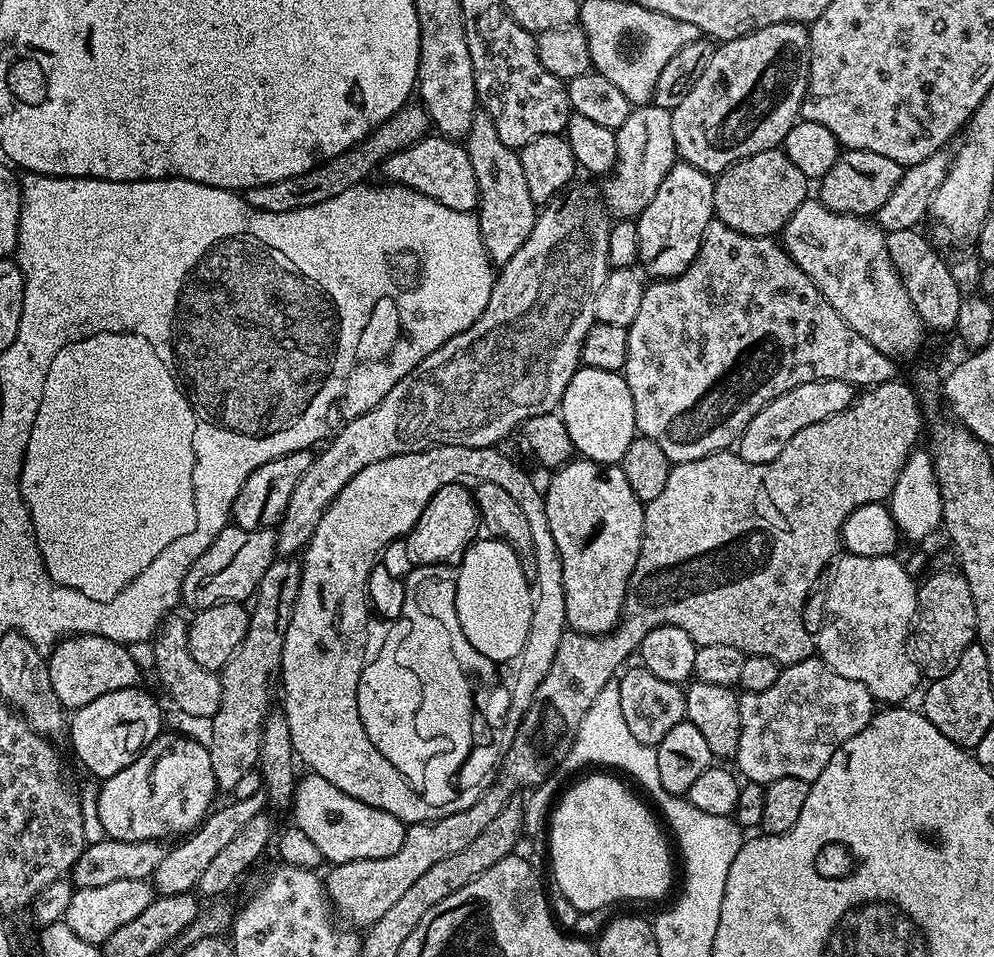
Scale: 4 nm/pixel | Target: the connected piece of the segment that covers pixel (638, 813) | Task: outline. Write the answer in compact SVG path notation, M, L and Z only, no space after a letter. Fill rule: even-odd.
M612 774L604 775L608 776L582 777L573 788L565 790L564 797L562 792L550 812L550 831L547 836L548 848L552 851L554 884L562 890L562 894L566 894L566 898L570 898L581 914L608 908L619 900L656 900L666 895L672 884L672 856L664 841L665 829L661 821L647 803L644 805L623 784L623 779Z

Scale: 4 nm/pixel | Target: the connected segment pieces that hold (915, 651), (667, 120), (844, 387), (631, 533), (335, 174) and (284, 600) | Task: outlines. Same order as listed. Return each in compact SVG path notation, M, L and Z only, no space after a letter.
M936 572L925 584L917 587L916 606L918 619L914 624L914 643L910 651L921 673L929 681L941 680L954 670L954 666L958 666L962 650L976 640L974 594L970 594L963 572Z
M651 102L641 104L633 107L631 114L626 118L626 122L622 122L622 126L615 129L615 134L618 142L618 158L615 168L603 181L605 184L602 204L613 217L636 218L639 217L642 210L646 210L646 206L650 206L654 194L658 194L658 186L662 186L662 178L666 178L666 174L678 163L676 147L674 146L672 113L669 109Z
M815 380L802 382L802 386L794 386L794 390L786 390L786 394L778 394L774 402L762 406L754 418L742 430L738 441L738 454L746 462L765 464L774 462L782 450L786 450L786 442L798 434L806 426L814 426L814 422L822 422L852 405L858 395L857 389L841 380Z
M573 458L562 467L551 473L552 481L548 488L543 489L544 505L546 506L546 522L550 522L550 534L554 534L554 542L558 546L558 554L562 558L562 586L566 590L566 618L568 628L573 632L585 632L588 636L602 636L612 631L620 622L622 606L626 598L626 590L630 582L630 574L638 562L638 550L644 533L644 509L645 505L630 490L630 482L626 482L626 474L615 464L596 464L593 460Z
M409 102L399 108L382 126L378 126L360 144L354 145L349 152L330 158L325 164L306 170L306 174L298 174L294 178L282 178L282 182L270 182L266 186L254 186L247 189L248 204L267 212L289 212L295 208L318 206L318 202L326 202L326 198L334 198L342 194L342 190L356 188L369 179L372 171L379 169L386 158L395 152L406 150L410 145L429 135L430 121L428 111L419 102Z
M277 558L266 574L262 574L262 582L256 587L254 603L248 613L246 638L242 638L242 646L234 650L230 662L226 662L226 666L218 673L222 702L211 716L213 733L207 749L210 766L214 766L216 786L221 793L235 793L239 780L259 765L262 730L273 707L272 683L277 683L280 674L282 642L286 642L286 630L294 614L294 602L298 602L301 567L299 559Z

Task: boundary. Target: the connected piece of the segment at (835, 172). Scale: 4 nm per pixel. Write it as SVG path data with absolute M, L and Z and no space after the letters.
M844 150L818 181L818 198L830 210L845 212L851 216L871 217L894 194L902 178L904 168L894 158L882 154L870 154L870 150Z

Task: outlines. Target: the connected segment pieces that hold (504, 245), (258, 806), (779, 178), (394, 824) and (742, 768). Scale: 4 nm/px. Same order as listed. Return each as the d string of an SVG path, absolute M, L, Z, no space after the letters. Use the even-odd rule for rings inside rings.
M483 110L477 111L466 137L466 147L470 154L474 178L478 182L478 215L482 242L493 265L502 266L510 262L510 258L518 254L522 242L530 238L530 230L534 230L538 215L538 206L534 198L530 198L530 190L526 187L519 151L506 146L506 142L498 138L498 130L494 130L490 114Z
M261 790L250 794L250 798L241 800L233 799L228 812L209 811L204 818L204 823L191 833L187 838L181 839L177 848L169 847L164 853L162 862L158 862L158 870L150 877L150 883L161 896L173 896L183 892L192 892L195 889L198 878L208 869L208 865L229 842L242 831L242 826L250 822L260 812L269 807L267 791Z
M762 150L731 164L715 177L712 210L715 219L730 226L730 230L738 230L747 236L772 238L783 229L794 210L798 210L798 206L809 199L808 187L808 177L802 174L802 170L798 170L798 166L794 166L794 162L790 162L783 150Z
M304 774L297 779L290 811L296 819L293 820L295 827L300 828L302 834L307 834L318 845L318 850L322 850L325 861L332 866L370 858L390 858L390 854L398 854L404 841L406 825L398 818L394 818L394 814L386 814L386 810L374 810L374 806L366 806L366 802L358 802L358 798L350 798L350 794L342 794L338 786L330 786L326 778L315 774Z
M809 658L787 665L781 671L778 682L767 690L744 692L740 696L738 714L742 718L742 730L738 734L734 768L745 781L765 786L778 778L802 778L811 782L822 774L822 770L826 770L834 750L842 747L846 738L854 738L854 734L869 724L874 715L874 701L870 690L866 690L862 682L842 678L842 674L830 670L823 660Z

